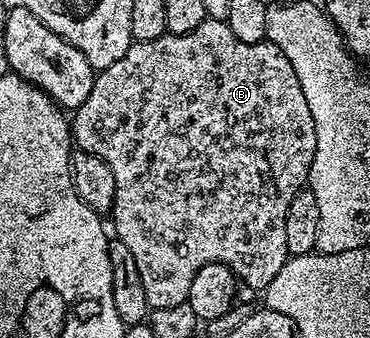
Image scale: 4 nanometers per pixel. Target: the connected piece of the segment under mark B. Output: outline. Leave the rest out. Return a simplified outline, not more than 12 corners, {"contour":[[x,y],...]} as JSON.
{"contour":[[224,21],[134,41],[73,110],[151,310],[266,290],[316,127]]}

